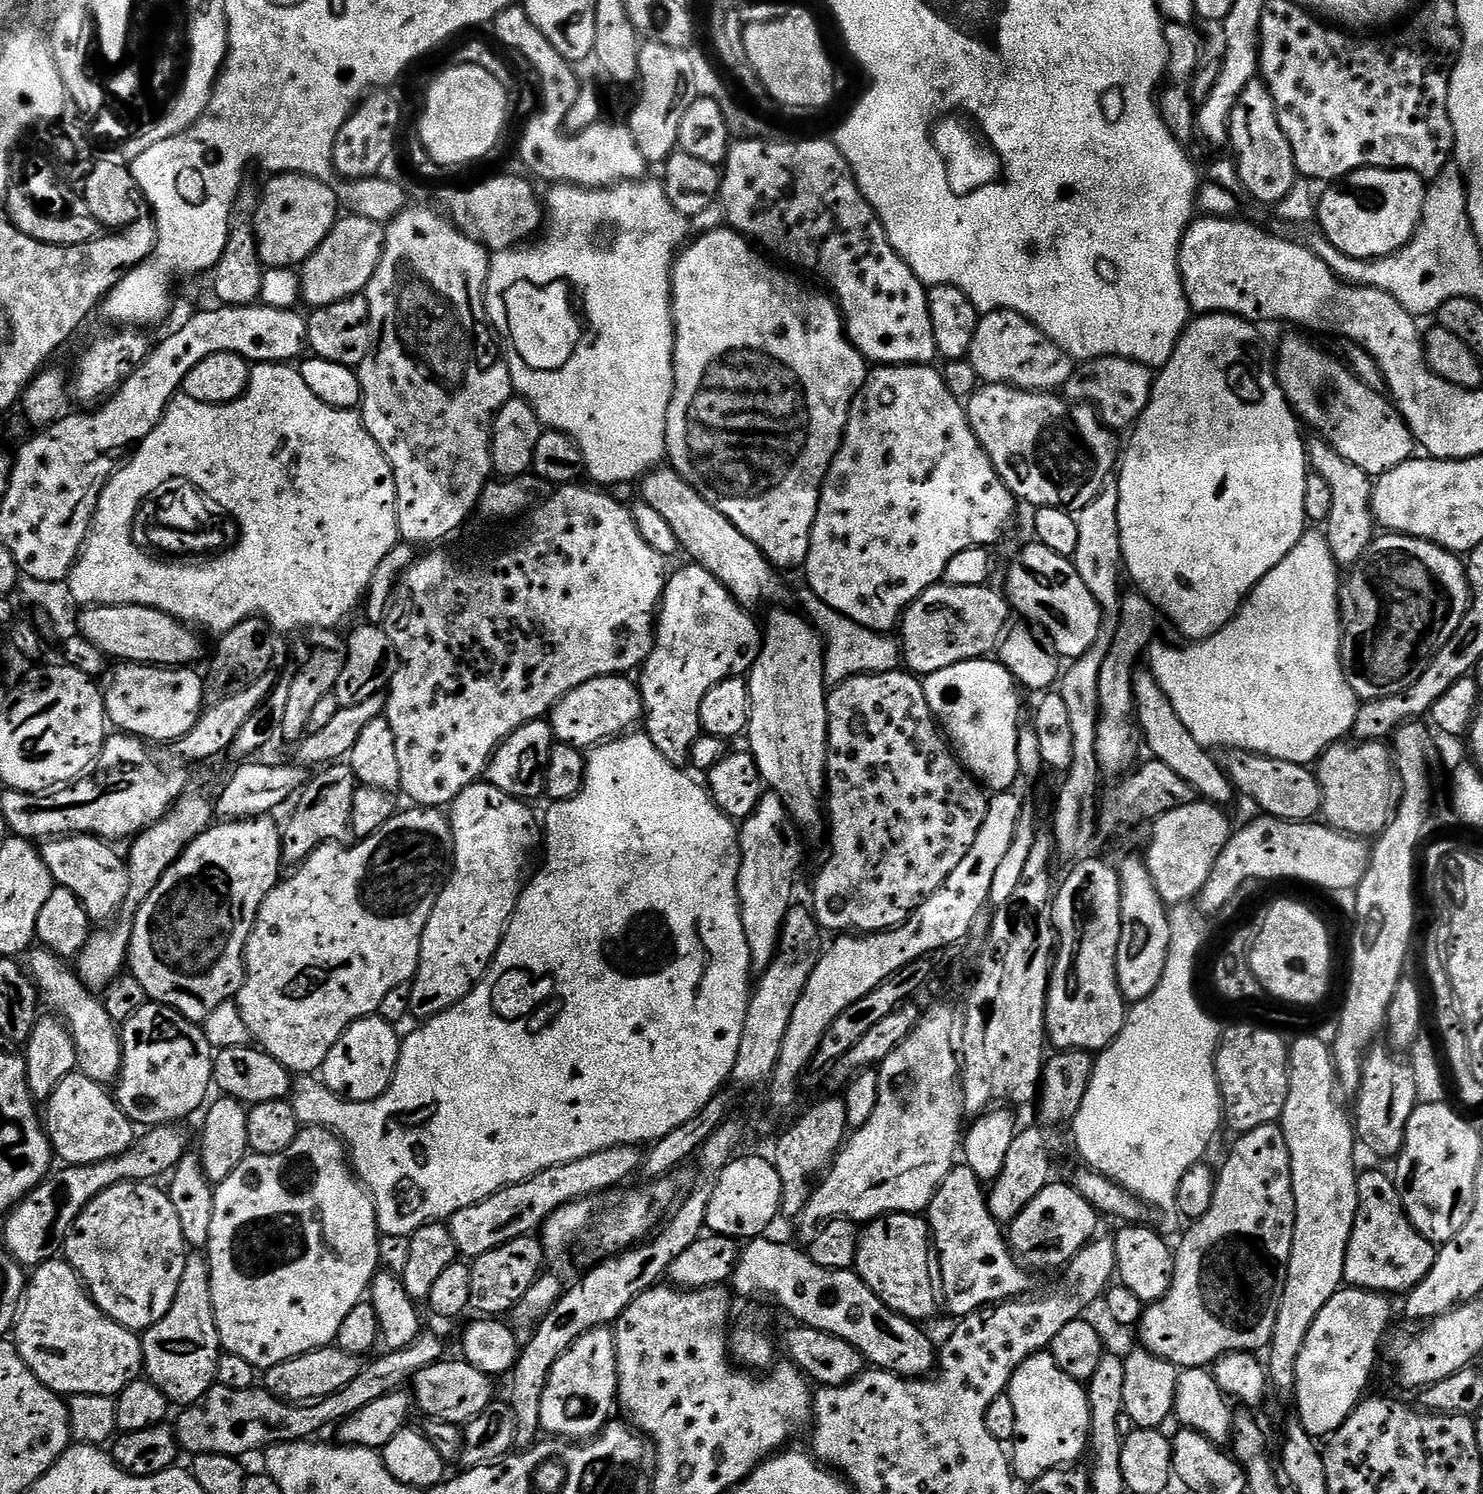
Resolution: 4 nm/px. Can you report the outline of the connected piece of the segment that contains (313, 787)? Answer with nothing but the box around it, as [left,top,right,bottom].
[280,762,358,865]

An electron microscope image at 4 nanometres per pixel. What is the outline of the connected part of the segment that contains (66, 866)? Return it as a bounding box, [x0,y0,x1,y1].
[42,836,126,922]

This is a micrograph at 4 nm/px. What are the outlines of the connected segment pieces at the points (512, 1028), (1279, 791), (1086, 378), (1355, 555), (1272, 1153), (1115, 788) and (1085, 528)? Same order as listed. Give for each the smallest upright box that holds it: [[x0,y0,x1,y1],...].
[[290,730,752,1238],[1222,748,1320,822],[1062,356,1154,430],[1306,439,1378,565],[1138,1124,1296,1369],[1098,758,1198,836],[1072,477,1122,615]]

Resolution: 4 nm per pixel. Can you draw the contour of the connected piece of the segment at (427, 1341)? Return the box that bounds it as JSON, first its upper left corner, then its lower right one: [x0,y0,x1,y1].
[174,1330,446,1458]

